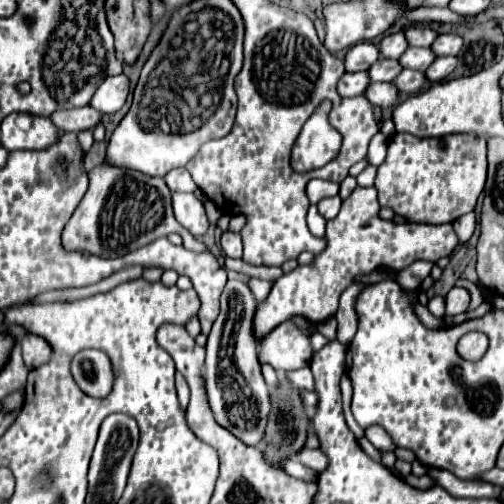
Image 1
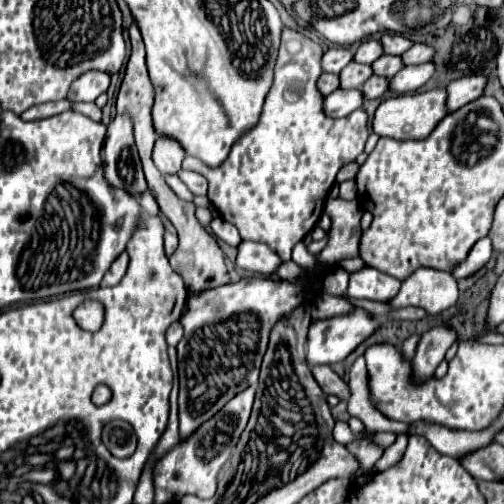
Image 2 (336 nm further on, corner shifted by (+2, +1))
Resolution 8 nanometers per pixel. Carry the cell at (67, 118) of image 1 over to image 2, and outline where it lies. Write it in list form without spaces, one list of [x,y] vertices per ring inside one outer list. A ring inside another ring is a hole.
[[[68,98],[66,100],[60,100],[60,102],[48,102],[48,104],[40,104],[40,106],[32,106],[28,108],[24,114],[20,114],[22,120],[42,120],[42,118],[50,118],[50,116],[56,116],[56,114],[62,114],[66,110],[72,110],[74,102],[70,102]]]

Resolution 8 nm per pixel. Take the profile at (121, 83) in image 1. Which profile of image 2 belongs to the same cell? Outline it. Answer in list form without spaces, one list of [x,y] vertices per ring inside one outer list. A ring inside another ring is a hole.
[[[90,70],[84,72],[70,88],[68,98],[72,102],[94,102],[100,94],[104,94],[110,86],[110,76],[106,72]]]

